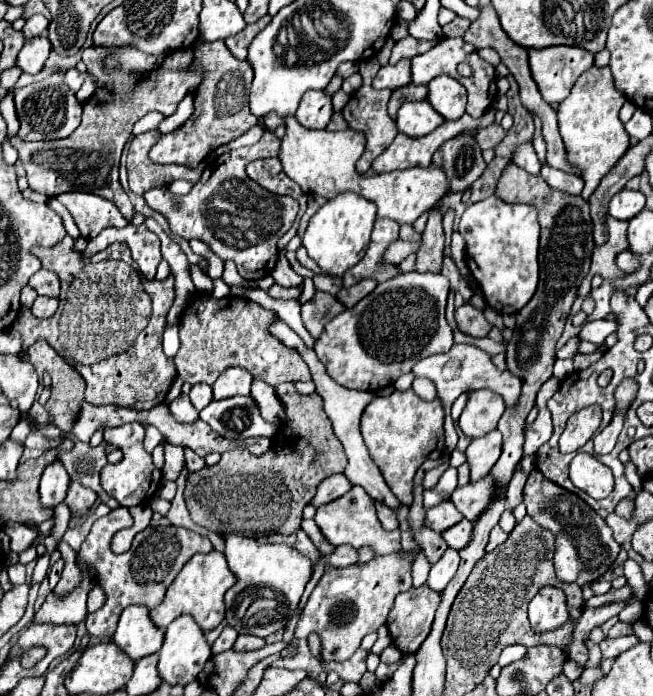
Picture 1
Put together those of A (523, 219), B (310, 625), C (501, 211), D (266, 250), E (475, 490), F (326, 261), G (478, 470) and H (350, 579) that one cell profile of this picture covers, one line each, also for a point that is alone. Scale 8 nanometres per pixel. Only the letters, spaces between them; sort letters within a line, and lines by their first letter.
A C
B H
D
E
F
G

